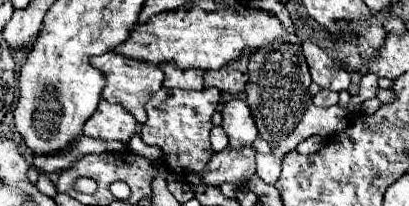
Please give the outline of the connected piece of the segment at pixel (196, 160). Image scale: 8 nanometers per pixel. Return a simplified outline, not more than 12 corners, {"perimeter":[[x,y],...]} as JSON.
{"perimeter":[[218,89],[156,91],[142,139],[174,173],[208,165]]}

